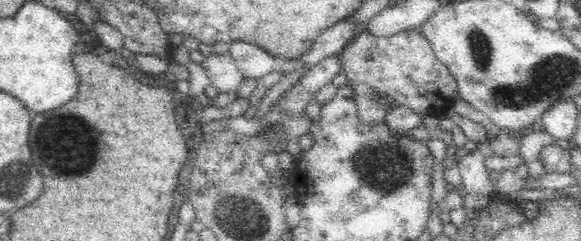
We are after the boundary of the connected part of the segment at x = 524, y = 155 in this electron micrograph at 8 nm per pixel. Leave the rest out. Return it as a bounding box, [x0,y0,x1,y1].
[518,124,556,177]

